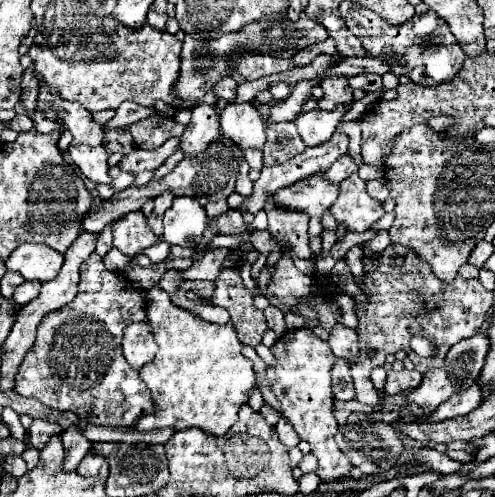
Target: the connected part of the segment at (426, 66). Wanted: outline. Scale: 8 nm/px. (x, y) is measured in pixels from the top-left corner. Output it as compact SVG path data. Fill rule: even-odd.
M428 10L424 14L416 14L408 22L398 24L398 26L388 24L380 16L376 16L376 20L372 20L370 32L366 32L366 36L360 36L360 42L366 48L366 52L374 58L382 58L388 52L396 52L396 54L404 56L406 66L388 62L392 66L392 72L398 76L406 74L412 78L412 82L416 82L420 86L436 86L436 84L452 80L466 60L466 52L460 48L458 40L454 38L454 34L448 28L448 24L440 16L436 16L436 12L432 12L432 10Z

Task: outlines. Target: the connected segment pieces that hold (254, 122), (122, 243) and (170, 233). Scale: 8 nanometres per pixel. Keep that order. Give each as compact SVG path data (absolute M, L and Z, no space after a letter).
M228 104L220 114L222 134L234 140L240 148L258 148L264 146L264 118L254 108L254 104Z
M128 212L126 216L118 218L112 224L114 234L114 248L124 252L126 256L138 256L144 248L160 242L152 234L152 230L146 224L146 216L142 212Z
M190 196L176 198L164 214L164 240L174 246L196 248L206 230L206 210Z

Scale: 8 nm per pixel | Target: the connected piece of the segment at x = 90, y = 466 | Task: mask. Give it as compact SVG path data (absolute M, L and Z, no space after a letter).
M88 452L80 466L78 466L78 474L80 476L92 476L92 478L100 478L100 480L106 480L108 476L108 460L104 460L104 456L96 456L94 452Z

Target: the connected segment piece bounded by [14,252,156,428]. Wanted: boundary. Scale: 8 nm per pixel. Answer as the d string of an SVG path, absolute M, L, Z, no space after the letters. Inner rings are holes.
M96 252L90 254L90 258L80 268L80 284L76 298L64 308L50 312L38 324L36 342L26 352L20 364L14 390L20 396L38 398L46 406L60 412L70 410L74 414L80 414L84 408L94 408L88 416L90 424L94 426L116 426L116 428L134 426L134 422L138 422L142 416L152 414L156 410L150 390L142 382L139 372L127 363L120 348L124 328L140 320L146 320L146 298L140 292L136 292L126 278L107 270L102 258Z

